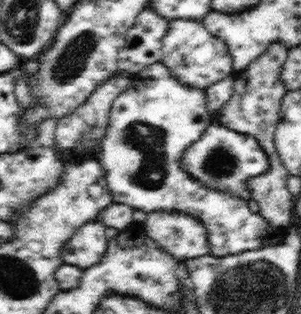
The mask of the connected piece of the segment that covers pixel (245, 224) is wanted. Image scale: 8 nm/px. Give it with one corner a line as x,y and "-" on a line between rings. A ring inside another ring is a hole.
156,62
138,73
130,82
128,90
118,94
110,108
109,118
110,123
107,125
103,139
100,140
95,157
104,168
106,186
114,202
128,205
147,214
180,212
196,218
205,224
209,255
214,257
240,255
246,251
258,251
258,248
282,243
282,229
266,221
259,213
250,211
247,200
238,198
230,192
206,188
180,168
180,157
184,149
188,149
192,142
198,141
210,124
205,90
180,83
162,62

